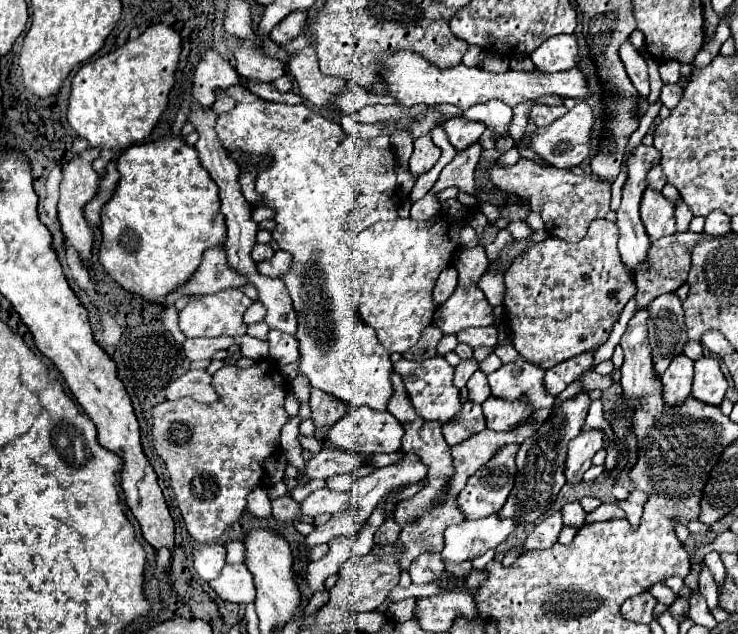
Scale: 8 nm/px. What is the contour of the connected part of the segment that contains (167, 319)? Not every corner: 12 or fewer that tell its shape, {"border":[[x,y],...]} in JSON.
{"border":[[175,307],[163,311],[163,323],[179,343],[187,339]]}

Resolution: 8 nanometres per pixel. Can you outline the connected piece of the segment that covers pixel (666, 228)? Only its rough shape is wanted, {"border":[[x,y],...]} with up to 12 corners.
{"border":[[653,189],[641,199],[651,241],[675,233],[673,205]]}

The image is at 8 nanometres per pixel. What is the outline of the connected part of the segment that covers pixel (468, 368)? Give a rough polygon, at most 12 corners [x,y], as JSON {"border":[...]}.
{"border":[[475,357],[463,359],[455,367],[455,387],[465,387],[469,377],[479,369]]}

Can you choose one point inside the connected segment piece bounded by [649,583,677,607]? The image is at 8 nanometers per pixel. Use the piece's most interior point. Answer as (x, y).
(663, 594)

